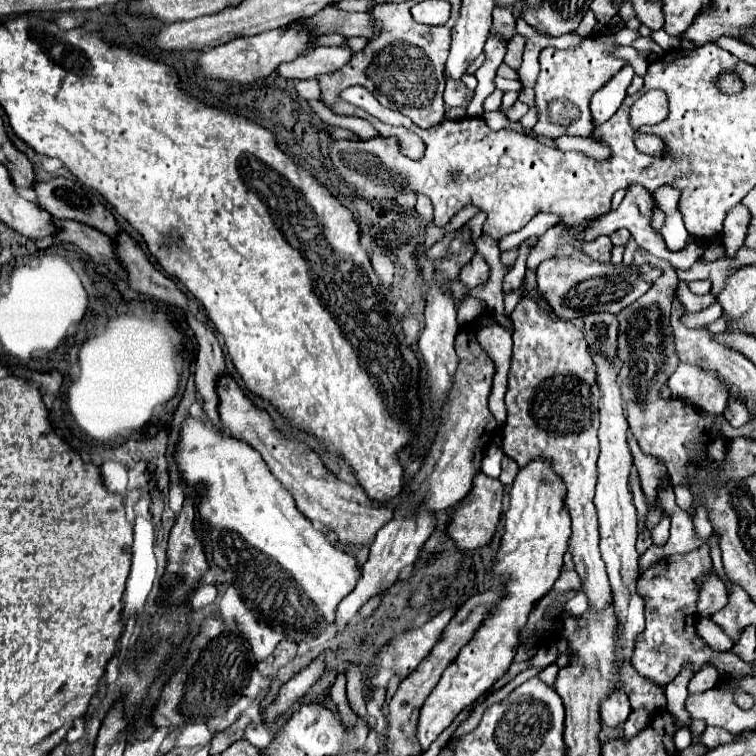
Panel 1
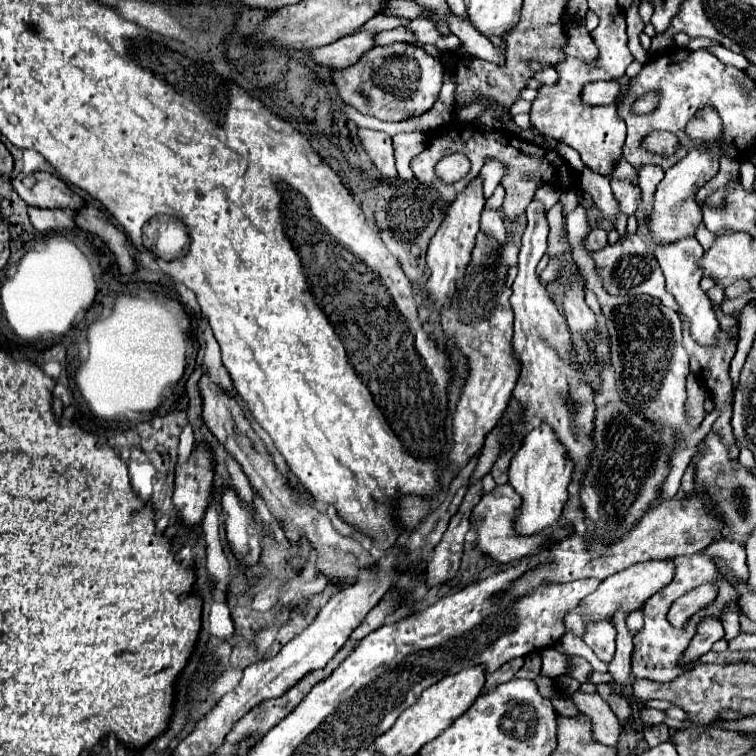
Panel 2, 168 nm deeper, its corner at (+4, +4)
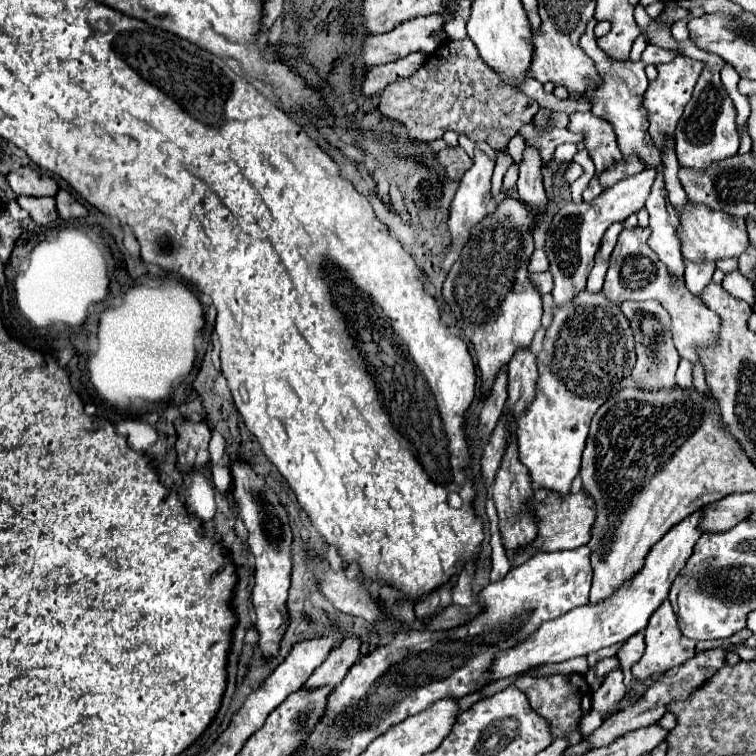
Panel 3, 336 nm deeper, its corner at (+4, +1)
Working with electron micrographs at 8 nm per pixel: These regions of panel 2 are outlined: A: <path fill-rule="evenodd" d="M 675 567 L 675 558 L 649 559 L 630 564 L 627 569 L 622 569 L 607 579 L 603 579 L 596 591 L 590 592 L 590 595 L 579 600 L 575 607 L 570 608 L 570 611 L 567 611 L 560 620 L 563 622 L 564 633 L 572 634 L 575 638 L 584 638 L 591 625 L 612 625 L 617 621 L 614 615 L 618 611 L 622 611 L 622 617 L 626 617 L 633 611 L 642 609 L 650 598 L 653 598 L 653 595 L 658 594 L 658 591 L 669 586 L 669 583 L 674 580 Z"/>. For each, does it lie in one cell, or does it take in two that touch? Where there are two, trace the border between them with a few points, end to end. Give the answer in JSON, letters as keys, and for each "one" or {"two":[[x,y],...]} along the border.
{"A":"one"}

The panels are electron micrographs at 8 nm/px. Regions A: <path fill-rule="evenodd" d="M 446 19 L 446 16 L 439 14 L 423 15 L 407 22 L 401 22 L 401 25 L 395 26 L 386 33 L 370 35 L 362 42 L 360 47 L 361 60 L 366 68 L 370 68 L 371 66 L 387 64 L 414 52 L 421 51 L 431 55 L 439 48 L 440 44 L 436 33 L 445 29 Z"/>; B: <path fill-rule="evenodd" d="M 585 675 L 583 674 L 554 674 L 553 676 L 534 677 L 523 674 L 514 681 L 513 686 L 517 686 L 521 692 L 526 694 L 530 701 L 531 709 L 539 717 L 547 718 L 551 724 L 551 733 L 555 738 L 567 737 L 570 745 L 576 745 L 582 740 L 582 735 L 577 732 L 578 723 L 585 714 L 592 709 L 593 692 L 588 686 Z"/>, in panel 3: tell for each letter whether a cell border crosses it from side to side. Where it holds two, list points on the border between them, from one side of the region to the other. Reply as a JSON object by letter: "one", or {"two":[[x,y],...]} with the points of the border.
{"A":"one","B":"one"}

